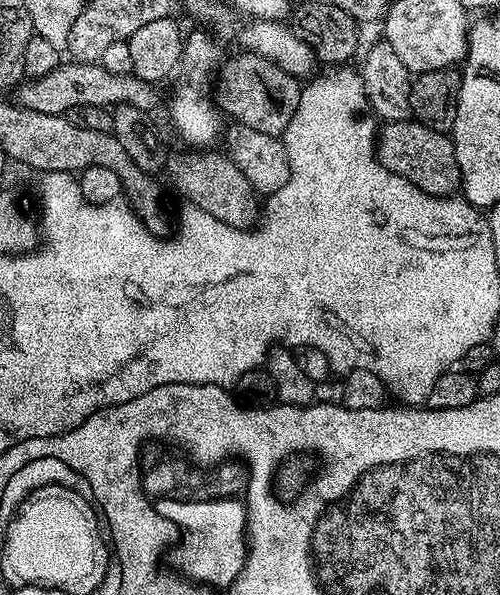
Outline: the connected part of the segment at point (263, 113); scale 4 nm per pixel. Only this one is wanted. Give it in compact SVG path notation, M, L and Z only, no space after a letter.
M245 51L240 55L244 56L236 56L223 65L215 81L214 96L220 110L225 117L233 116L231 119L235 123L250 126L250 130L283 137L286 126L290 126L290 118L294 118L300 105L301 81L282 70L282 66L255 56L253 52Z

